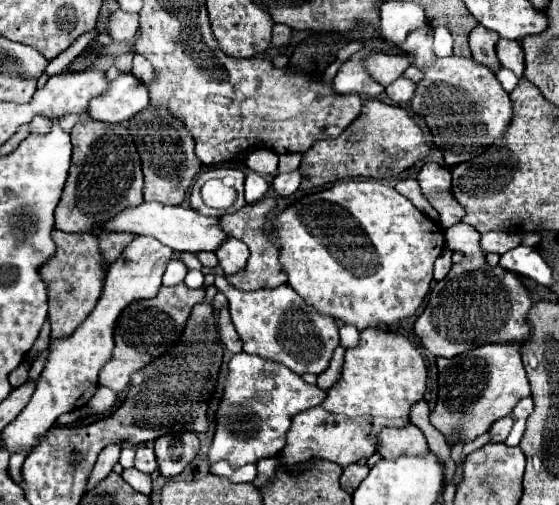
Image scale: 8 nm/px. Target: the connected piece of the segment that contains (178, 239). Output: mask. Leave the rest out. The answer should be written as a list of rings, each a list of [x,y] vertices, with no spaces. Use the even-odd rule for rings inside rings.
[[[142,203],[134,209],[126,209],[120,215],[116,215],[114,219],[110,219],[108,223],[102,225],[102,229],[108,231],[128,231],[128,233],[136,233],[136,235],[150,235],[154,239],[158,239],[160,243],[172,247],[176,253],[200,253],[200,251],[216,251],[230,235],[220,227],[220,219],[218,217],[206,217],[194,209],[190,209],[188,205],[164,205],[164,203]]]

